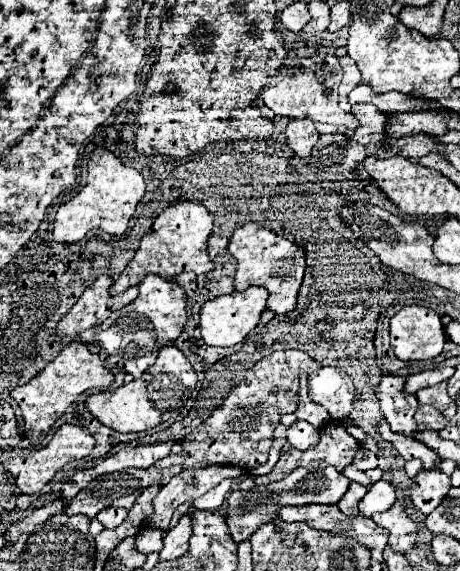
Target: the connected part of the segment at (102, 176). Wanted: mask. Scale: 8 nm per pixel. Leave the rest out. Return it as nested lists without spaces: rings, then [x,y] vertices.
[[[95,149],[89,161],[87,185],[79,195],[75,195],[71,201],[59,207],[53,223],[55,225],[53,235],[57,241],[63,241],[63,243],[81,241],[93,229],[101,229],[109,235],[123,235],[143,195],[145,195],[145,181],[137,169],[123,165],[107,149]]]

